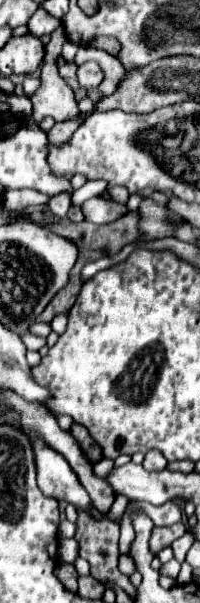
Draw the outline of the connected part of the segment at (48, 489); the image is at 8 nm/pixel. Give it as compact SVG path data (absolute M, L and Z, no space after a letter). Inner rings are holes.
M26 431L34 445L36 455L36 467L38 467L38 487L46 497L62 499L66 503L72 503L74 507L92 513L94 505L82 483L78 481L78 475L72 471L72 467L66 463L62 455L46 447L40 439L34 439L30 431Z

